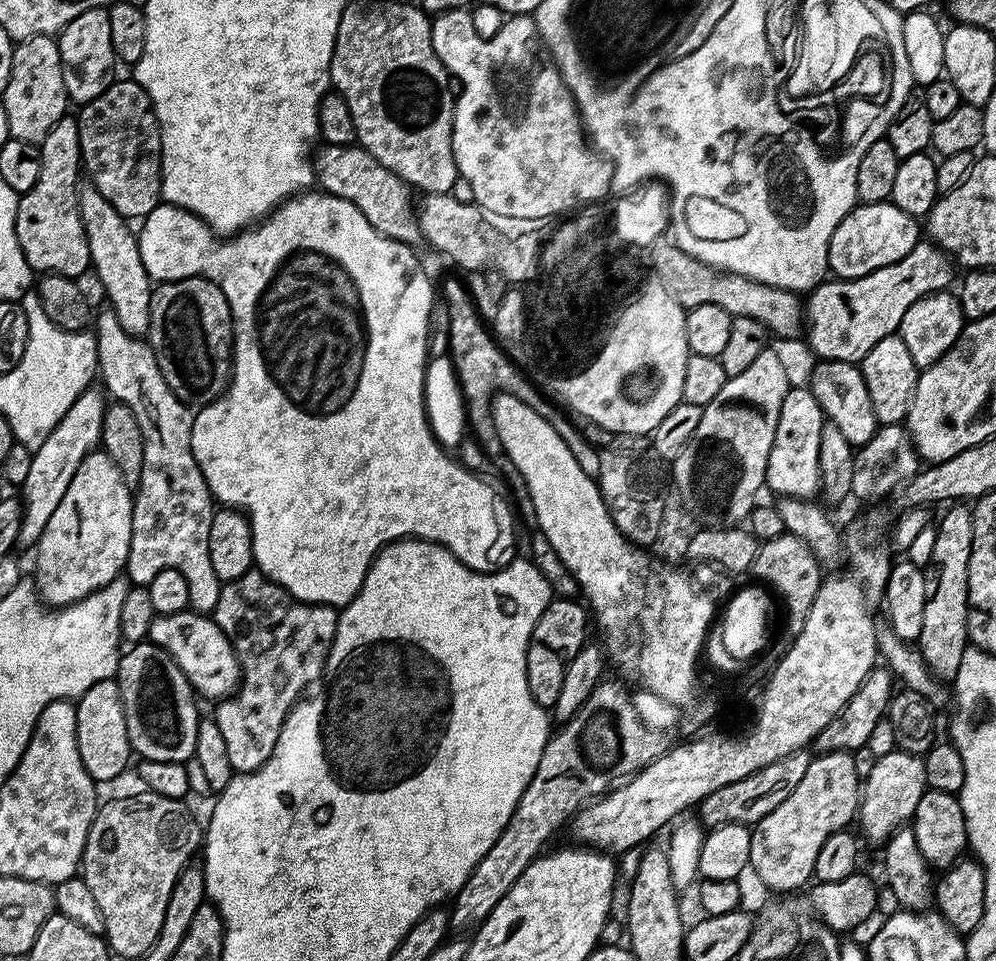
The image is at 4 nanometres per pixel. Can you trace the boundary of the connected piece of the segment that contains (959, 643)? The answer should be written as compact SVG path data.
M956 502L944 512L940 524L935 525L934 551L924 569L926 578L926 607L922 617L922 634L918 647L926 666L941 682L955 681L958 666L962 666L962 654L970 646L968 639L968 571L970 570L970 546L972 545L972 510L967 503Z

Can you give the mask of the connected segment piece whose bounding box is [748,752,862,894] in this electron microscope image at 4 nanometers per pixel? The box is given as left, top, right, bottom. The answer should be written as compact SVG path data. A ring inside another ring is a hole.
M822 752L813 755L810 766L806 766L806 774L802 778L802 782L798 782L798 786L794 786L790 798L786 798L786 802L782 802L782 806L778 806L770 814L766 814L766 818L762 818L752 828L752 837L750 838L750 858L748 863L751 871L756 871L756 876L768 888L773 888L776 892L784 892L780 894L792 894L795 888L800 888L809 879L810 881L815 877L814 862L818 862L818 850L822 850L822 842L826 842L826 838L830 838L830 834L835 832L843 832L849 827L848 823L855 821L858 816L858 809L860 806L860 794L862 791L862 772L856 769L857 757L851 752Z

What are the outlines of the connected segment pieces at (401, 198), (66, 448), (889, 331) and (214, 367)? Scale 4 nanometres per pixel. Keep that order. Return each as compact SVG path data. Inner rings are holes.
M324 144L315 153L314 167L316 180L319 187L325 192L338 198L346 198L346 202L354 202L358 210L384 236L391 240L397 240L409 246L416 246L421 243L420 218L414 211L414 200L412 204L413 189L398 174L386 170L378 158L374 158L365 148L356 144L336 146ZM321 184L321 185L320 185Z
M96 386L88 388L76 399L74 406L66 410L62 422L50 430L50 438L46 438L42 446L34 449L30 470L26 473L26 482L22 486L24 513L16 538L20 548L35 549L36 543L42 538L42 530L46 530L46 522L50 522L58 502L62 502L62 494L66 494L66 486L70 486L74 474L78 472L78 466L91 452L97 451L101 443L105 407L105 393Z
M917 242L906 258L890 262L882 270L857 280L828 278L815 285L806 300L806 336L808 332L813 354L820 360L859 365L877 342L899 333L902 318L914 302L949 287L952 268L954 261L948 253L931 242Z
M191 276L157 283L152 290L146 339L158 358L166 386L182 403L211 404L228 389L232 378L232 315L226 294L213 280Z

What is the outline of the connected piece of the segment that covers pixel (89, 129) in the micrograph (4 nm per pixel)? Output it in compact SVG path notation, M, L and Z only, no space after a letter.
M135 78L117 79L78 112L78 138L80 139L80 159L87 179L97 188L106 201L127 218L143 218L162 202L160 195L160 124L152 109L150 98Z

